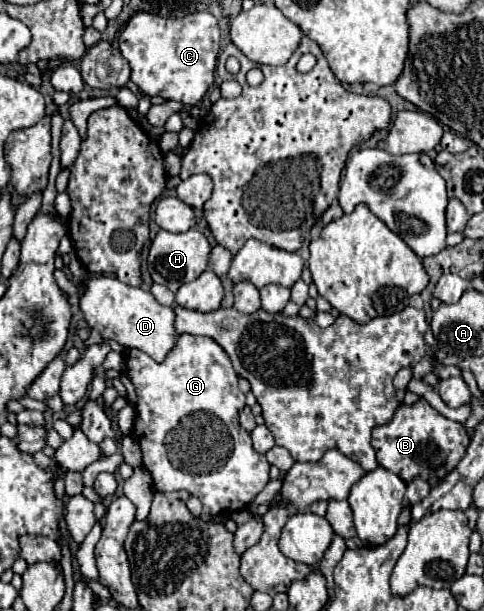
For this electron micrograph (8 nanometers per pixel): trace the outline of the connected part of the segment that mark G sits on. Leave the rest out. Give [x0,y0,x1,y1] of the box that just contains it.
[126,333,270,515]

